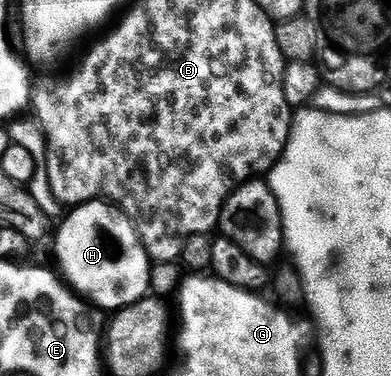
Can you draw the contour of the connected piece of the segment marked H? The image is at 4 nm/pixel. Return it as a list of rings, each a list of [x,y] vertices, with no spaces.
[[[103,200],[83,202],[81,206],[69,209],[65,214],[68,215],[56,234],[56,258],[60,261],[59,273],[77,295],[83,296],[93,307],[101,306],[102,309],[108,310],[107,312],[124,310],[130,304],[149,297],[148,285],[152,282],[154,266],[134,224],[119,206]]]

